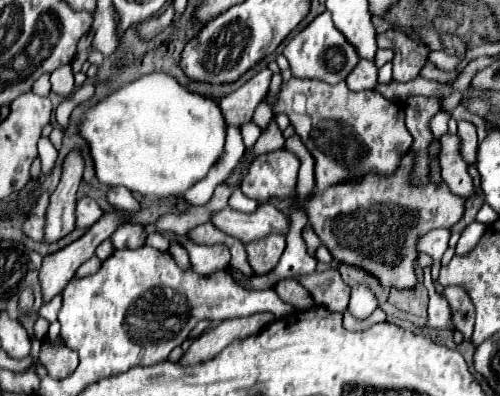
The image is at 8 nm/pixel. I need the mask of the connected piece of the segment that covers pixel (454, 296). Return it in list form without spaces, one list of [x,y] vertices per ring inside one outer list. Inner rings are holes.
[[[449,287],[449,289],[443,289],[443,297],[449,301],[449,305],[453,309],[455,329],[463,333],[465,341],[471,341],[473,323],[475,323],[475,307],[473,307],[469,295],[461,287]]]

